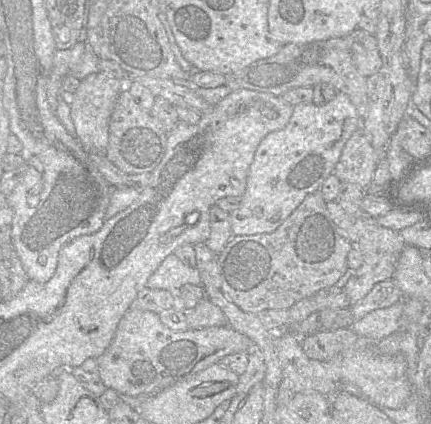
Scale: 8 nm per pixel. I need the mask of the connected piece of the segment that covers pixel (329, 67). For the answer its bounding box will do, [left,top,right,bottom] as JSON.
[225,37,368,119]

